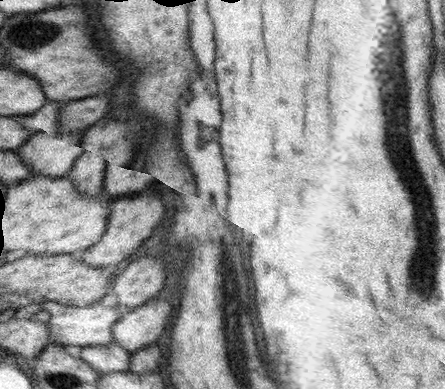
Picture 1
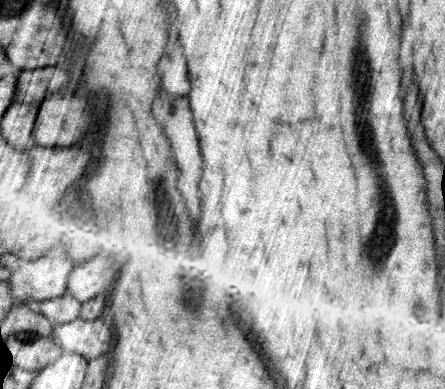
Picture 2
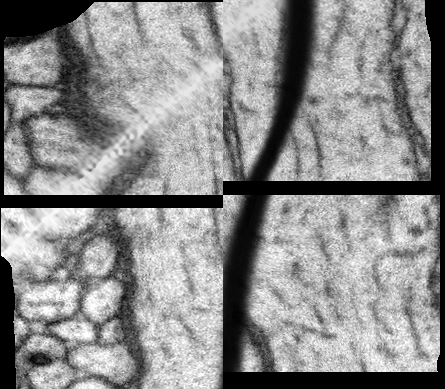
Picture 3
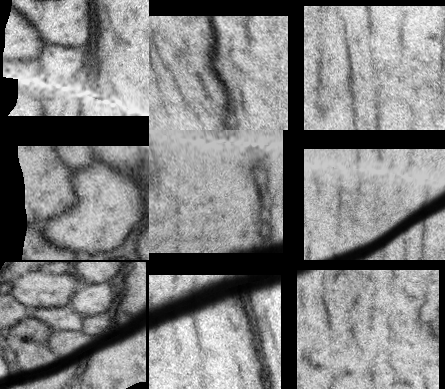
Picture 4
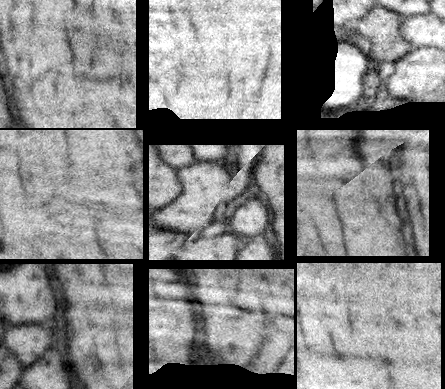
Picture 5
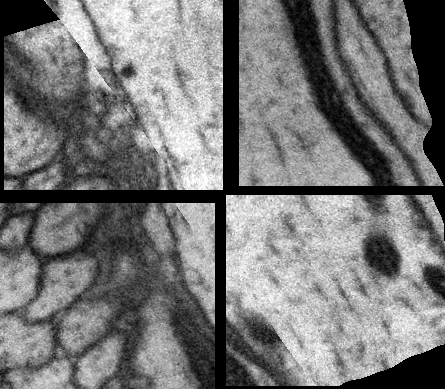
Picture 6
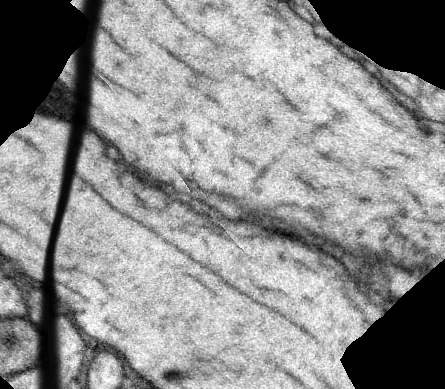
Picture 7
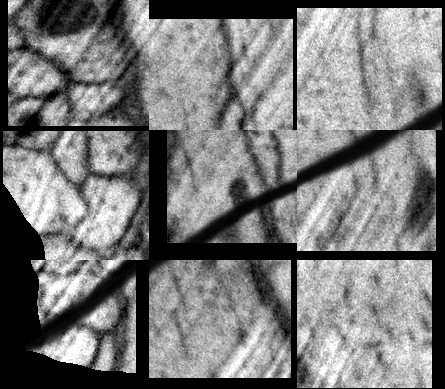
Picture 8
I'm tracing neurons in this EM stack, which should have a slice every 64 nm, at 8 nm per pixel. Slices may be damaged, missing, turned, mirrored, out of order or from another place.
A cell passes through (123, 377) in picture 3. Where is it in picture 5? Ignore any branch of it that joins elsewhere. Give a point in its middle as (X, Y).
(422, 31)

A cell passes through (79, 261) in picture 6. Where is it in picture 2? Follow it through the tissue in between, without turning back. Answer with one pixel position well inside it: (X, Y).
(51, 173)

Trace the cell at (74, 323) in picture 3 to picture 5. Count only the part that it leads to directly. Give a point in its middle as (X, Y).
(407, 2)

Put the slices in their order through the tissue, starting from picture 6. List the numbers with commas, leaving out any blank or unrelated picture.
6, 1, 2, 8, 3, 4, 5, 7

